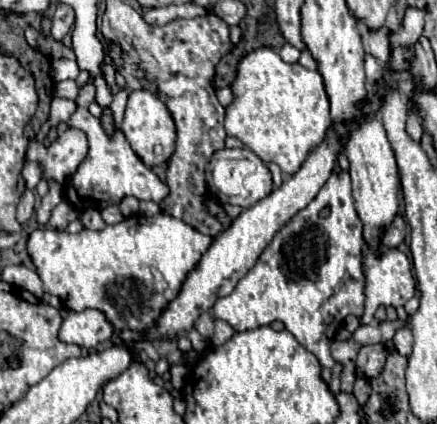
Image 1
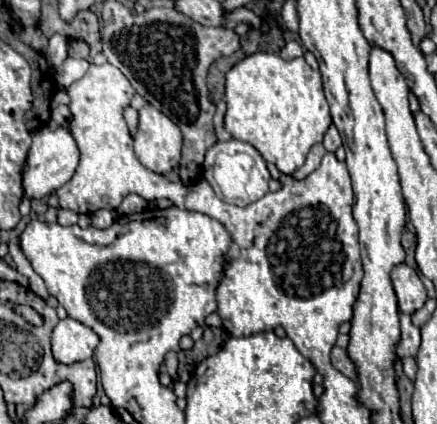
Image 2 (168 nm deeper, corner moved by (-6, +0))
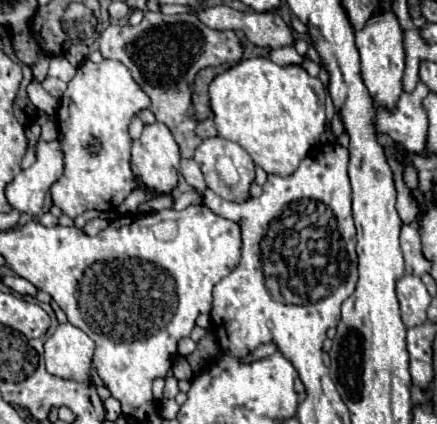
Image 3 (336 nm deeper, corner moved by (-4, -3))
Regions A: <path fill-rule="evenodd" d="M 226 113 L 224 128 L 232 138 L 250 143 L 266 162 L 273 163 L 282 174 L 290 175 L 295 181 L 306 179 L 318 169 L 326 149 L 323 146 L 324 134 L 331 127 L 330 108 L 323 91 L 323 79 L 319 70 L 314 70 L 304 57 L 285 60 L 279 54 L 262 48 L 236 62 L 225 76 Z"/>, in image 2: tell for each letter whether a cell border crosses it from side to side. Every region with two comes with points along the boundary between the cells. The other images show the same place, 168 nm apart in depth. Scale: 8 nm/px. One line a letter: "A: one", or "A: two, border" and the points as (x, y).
A: two, border (322, 144), (314, 144), (309, 149), (304, 162), (289, 174)

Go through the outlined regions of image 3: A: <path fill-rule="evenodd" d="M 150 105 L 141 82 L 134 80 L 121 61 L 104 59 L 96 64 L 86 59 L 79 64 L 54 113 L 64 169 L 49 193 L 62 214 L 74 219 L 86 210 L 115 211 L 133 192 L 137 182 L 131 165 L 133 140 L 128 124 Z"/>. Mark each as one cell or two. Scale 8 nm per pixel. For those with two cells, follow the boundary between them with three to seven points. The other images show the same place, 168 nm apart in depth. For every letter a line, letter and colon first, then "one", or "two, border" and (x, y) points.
A: one

